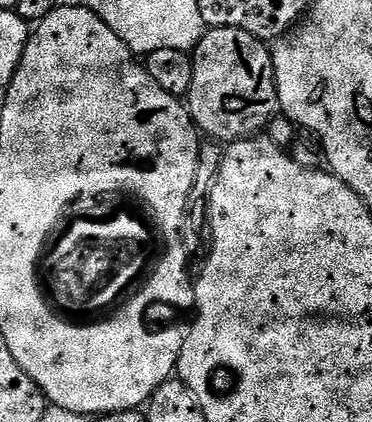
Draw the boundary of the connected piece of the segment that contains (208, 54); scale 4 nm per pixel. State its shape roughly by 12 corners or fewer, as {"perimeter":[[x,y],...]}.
{"perimeter":[[209,29],[186,105],[201,135],[231,144],[280,110],[272,51]]}

